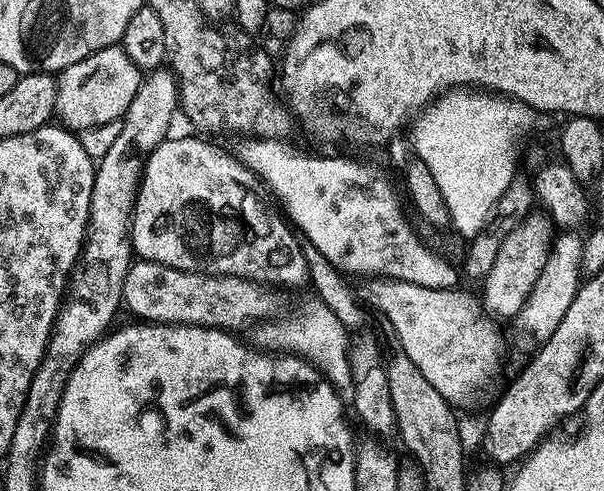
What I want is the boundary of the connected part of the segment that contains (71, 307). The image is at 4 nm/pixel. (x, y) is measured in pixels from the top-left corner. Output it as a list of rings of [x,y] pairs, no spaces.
[[[162,67],[156,71],[150,72],[148,76],[144,78],[139,87],[139,91],[135,95],[135,99],[131,103],[131,107],[126,111],[123,120],[121,121],[121,133],[115,139],[115,143],[111,143],[111,147],[107,151],[107,155],[103,155],[99,158],[99,164],[96,166],[93,175],[93,190],[91,191],[91,207],[89,208],[89,222],[85,228],[85,241],[81,244],[81,255],[76,265],[73,266],[72,274],[69,278],[69,284],[67,286],[67,296],[64,298],[63,304],[60,309],[57,310],[57,317],[53,321],[53,329],[49,332],[49,342],[45,348],[45,358],[41,360],[41,366],[36,371],[36,375],[32,379],[31,387],[28,389],[28,395],[25,396],[25,404],[21,408],[21,417],[18,421],[19,426],[23,429],[31,429],[36,425],[43,426],[44,423],[51,423],[56,416],[57,408],[61,403],[61,396],[68,384],[68,377],[77,368],[77,362],[80,361],[81,357],[88,353],[89,349],[93,345],[96,345],[102,337],[106,336],[110,332],[111,326],[109,324],[113,321],[113,316],[117,313],[117,308],[122,308],[123,302],[121,299],[121,292],[123,291],[123,283],[127,279],[127,271],[131,262],[134,260],[135,254],[131,244],[131,226],[133,223],[133,205],[137,201],[137,191],[141,183],[141,175],[143,172],[140,164],[133,165],[133,149],[137,149],[141,145],[141,137],[157,137],[153,139],[161,139],[166,136],[165,133],[169,129],[169,120],[173,117],[173,112],[176,114],[179,109],[179,98],[177,96],[177,78],[173,76],[172,72],[168,68]]]

